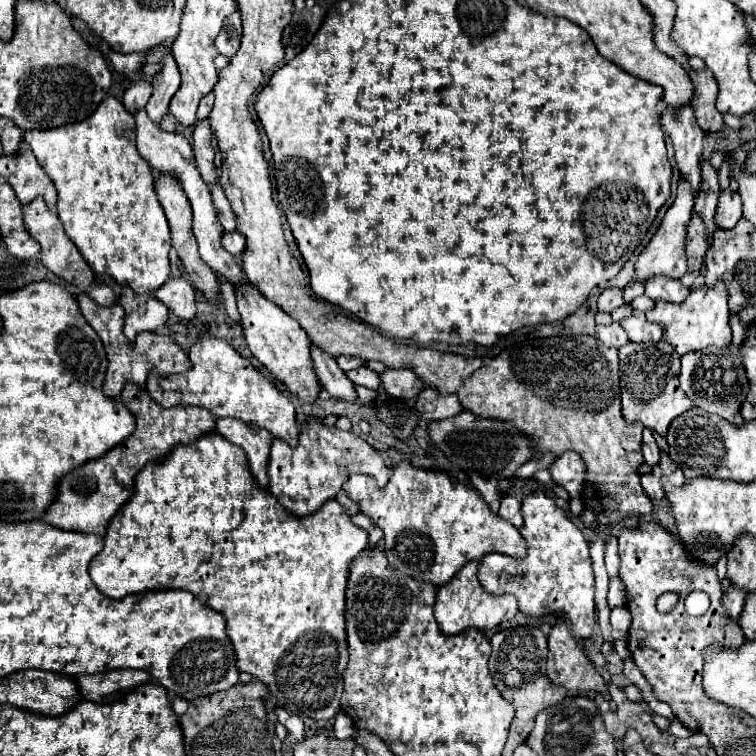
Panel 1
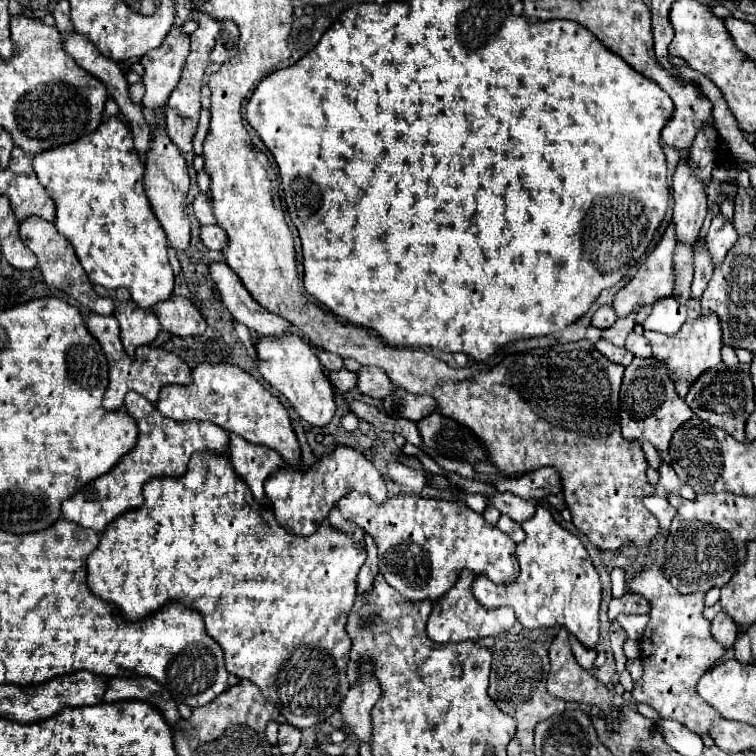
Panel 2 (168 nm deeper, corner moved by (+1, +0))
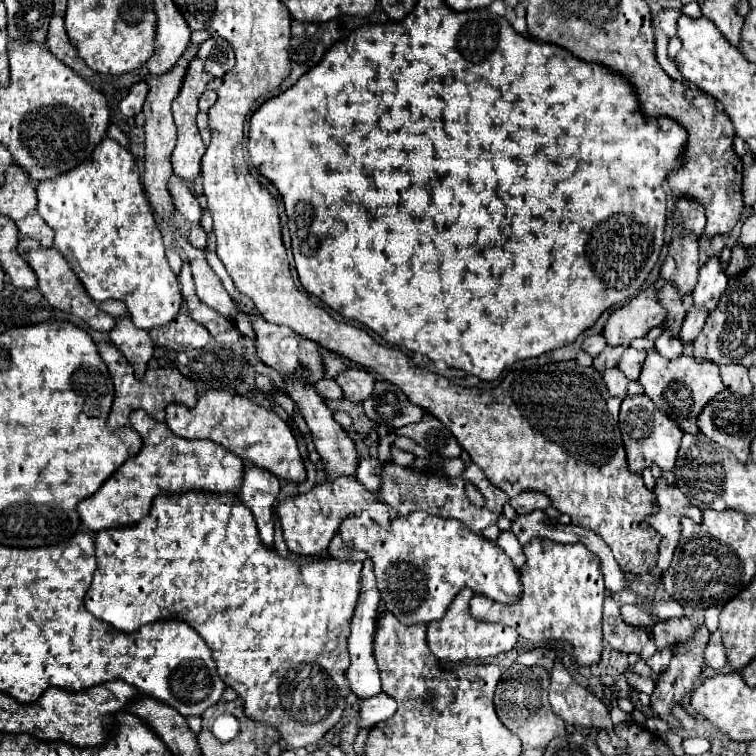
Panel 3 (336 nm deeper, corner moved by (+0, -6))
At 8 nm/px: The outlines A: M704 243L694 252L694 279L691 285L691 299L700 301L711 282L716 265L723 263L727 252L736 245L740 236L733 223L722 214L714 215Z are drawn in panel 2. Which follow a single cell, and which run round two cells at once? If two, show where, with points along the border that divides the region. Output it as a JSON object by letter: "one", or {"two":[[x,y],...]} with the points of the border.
{"A":{"two":[[705,243],[709,256],[713,268]]}}

